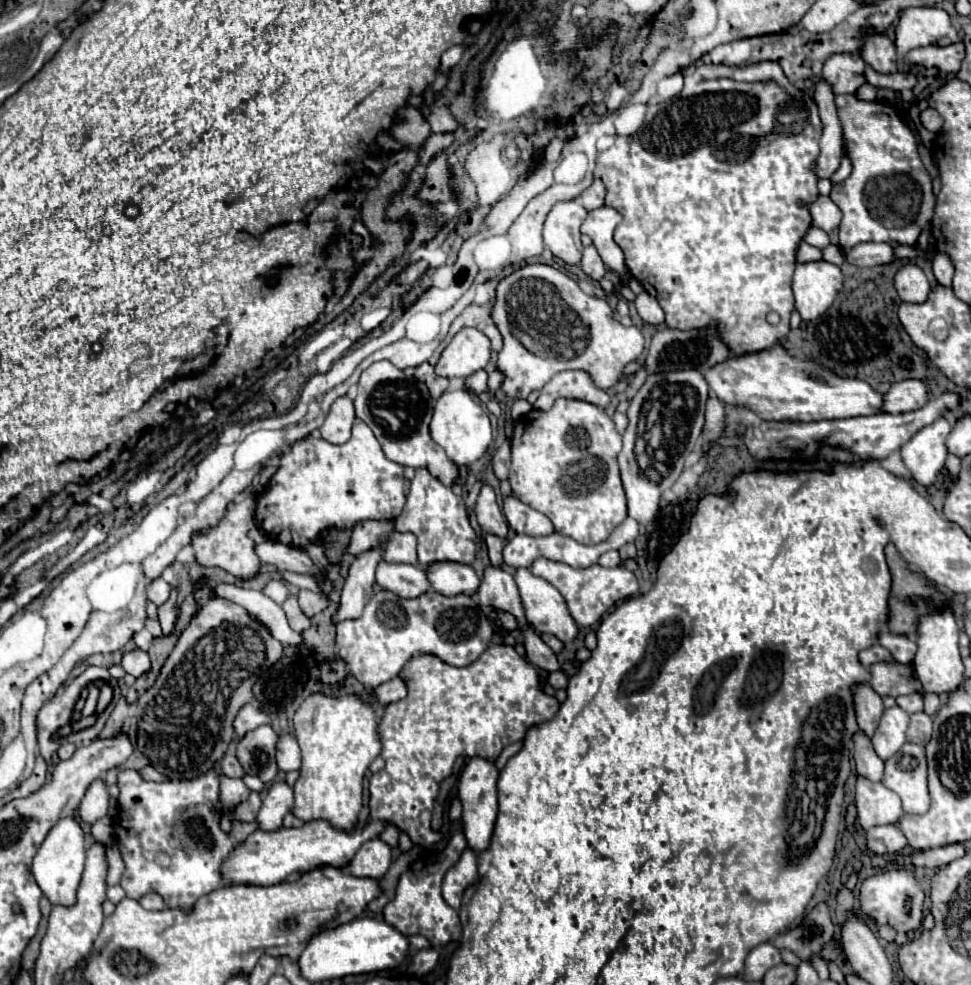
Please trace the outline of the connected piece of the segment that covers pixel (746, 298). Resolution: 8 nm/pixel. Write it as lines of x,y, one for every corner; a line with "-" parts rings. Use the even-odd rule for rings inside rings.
701,65
689,73
685,73
685,85
679,95
669,101
653,103
647,109
645,123
631,137
615,137
615,145
597,157
597,175
605,183
607,195
605,205
617,209
623,215
621,225
615,229
615,241
625,253
625,263
629,273
643,285
643,289
653,295
665,311
667,327
675,329
701,329
707,325
717,325
723,341
735,355
769,349
773,343
781,341
789,333
789,317
795,309
791,277
797,265
795,253
805,233
811,227
809,205
819,197
817,193
817,177
813,173
813,163
819,157
819,137
821,137
821,119
817,113
815,101
793,87
793,91
783,89
775,79
771,81
733,81
723,77
721,65
-
777,313
779,323
769,323
767,315

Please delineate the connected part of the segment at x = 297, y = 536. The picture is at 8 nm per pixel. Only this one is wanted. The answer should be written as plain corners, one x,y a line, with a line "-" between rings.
355,419
353,435
343,445
333,445
314,430
281,455
281,465
267,489
257,499
255,519
269,539
293,545
309,553
313,565
321,565
327,577
329,559
319,547
319,533
331,527
349,529
365,519
395,519
405,505
403,467
383,455
373,431

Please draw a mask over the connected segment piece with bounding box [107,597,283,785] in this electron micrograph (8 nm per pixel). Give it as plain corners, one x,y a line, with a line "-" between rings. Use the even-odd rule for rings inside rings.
211,597
207,603
203,603
201,611
191,619
187,629
181,633
175,649
165,659
155,685
139,697
135,713
135,751
121,767
109,771
107,783
111,785
121,769
141,769
143,765
153,765
159,773
171,779
195,779
209,773
229,749
235,737
233,719
237,717
237,711
247,701
251,701
253,685
261,669
267,669
281,659
283,645
275,641
275,647
271,647
267,639
273,637
269,635
265,625
257,623
241,605
221,597

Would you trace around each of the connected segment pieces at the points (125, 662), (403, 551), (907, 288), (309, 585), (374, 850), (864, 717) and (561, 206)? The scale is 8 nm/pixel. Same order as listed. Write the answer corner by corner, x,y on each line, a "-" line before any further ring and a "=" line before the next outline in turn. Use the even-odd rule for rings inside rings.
133,649
133,651
129,651
129,653
123,655
121,667
123,667
129,675
139,677
139,675
143,675
145,671
151,669
151,661
149,661
149,655
147,655
145,651
=
393,533
385,545
383,559
389,563
417,563
417,537
413,533
=
907,263
895,273
895,289
899,297
909,303
923,303
931,291
923,269
915,263
=
281,570
281,571
278,571
278,573
284,580
292,584
294,587
297,587
299,589
311,590
315,593
319,593
319,595
323,595
325,599
329,599
329,597
327,597
325,593
321,593
321,589
317,587
317,583
313,578
307,575
295,574
289,571
=
377,837
361,845
357,855
349,863
349,873
355,877
381,879
389,869
389,863
391,863
391,847
=
867,683
865,685
853,685
853,705
855,705
859,729
867,737
873,737
873,731
877,729
881,715
883,715
883,709
885,709
881,697
=
559,201
553,205
545,219
543,243
545,247
567,265
577,265
581,261
581,223
587,211
579,201

